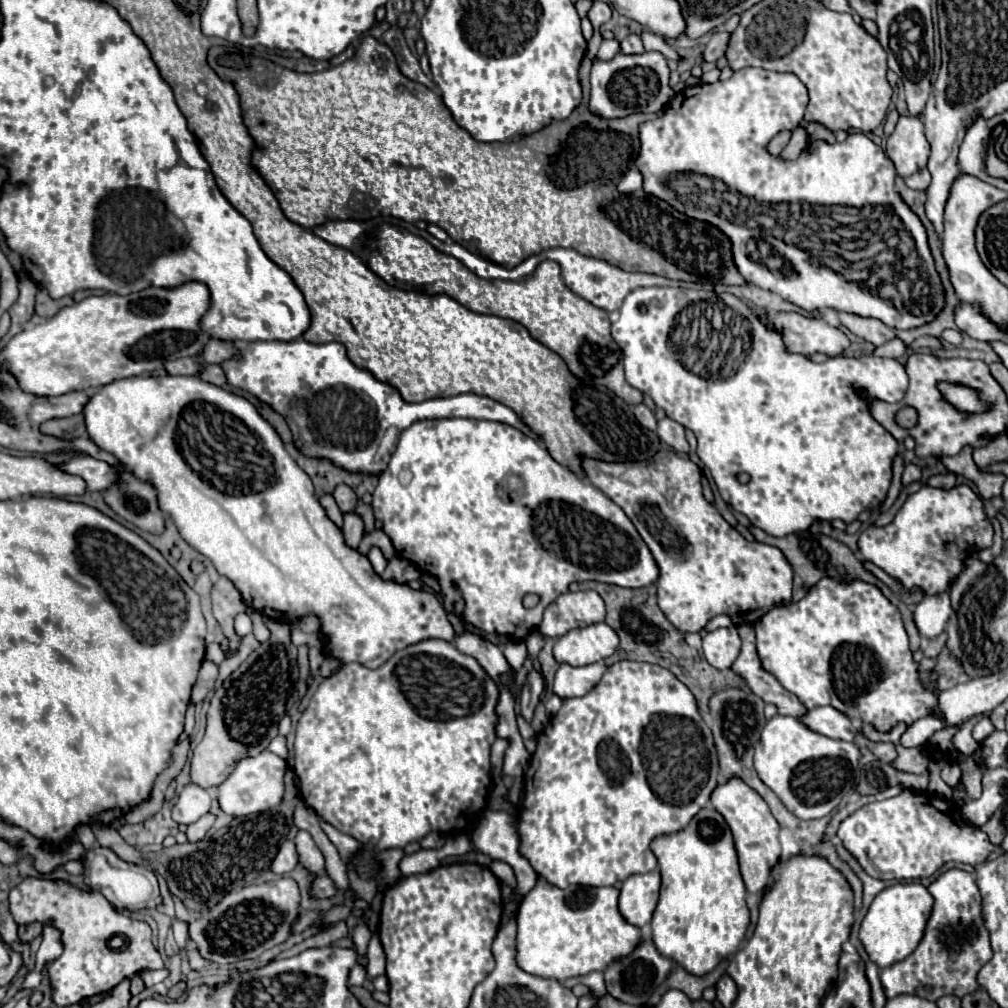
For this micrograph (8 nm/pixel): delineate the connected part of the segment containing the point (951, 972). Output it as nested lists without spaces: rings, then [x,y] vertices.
[[[953,868],[939,876],[929,886],[929,892],[935,898],[935,904],[921,944],[911,956],[889,966],[881,974],[881,984],[887,998],[897,994],[917,994],[927,1000],[937,1000],[945,994],[963,998],[979,988],[977,972],[991,960],[993,952],[989,934],[983,926],[981,898],[975,878],[965,870]]]

